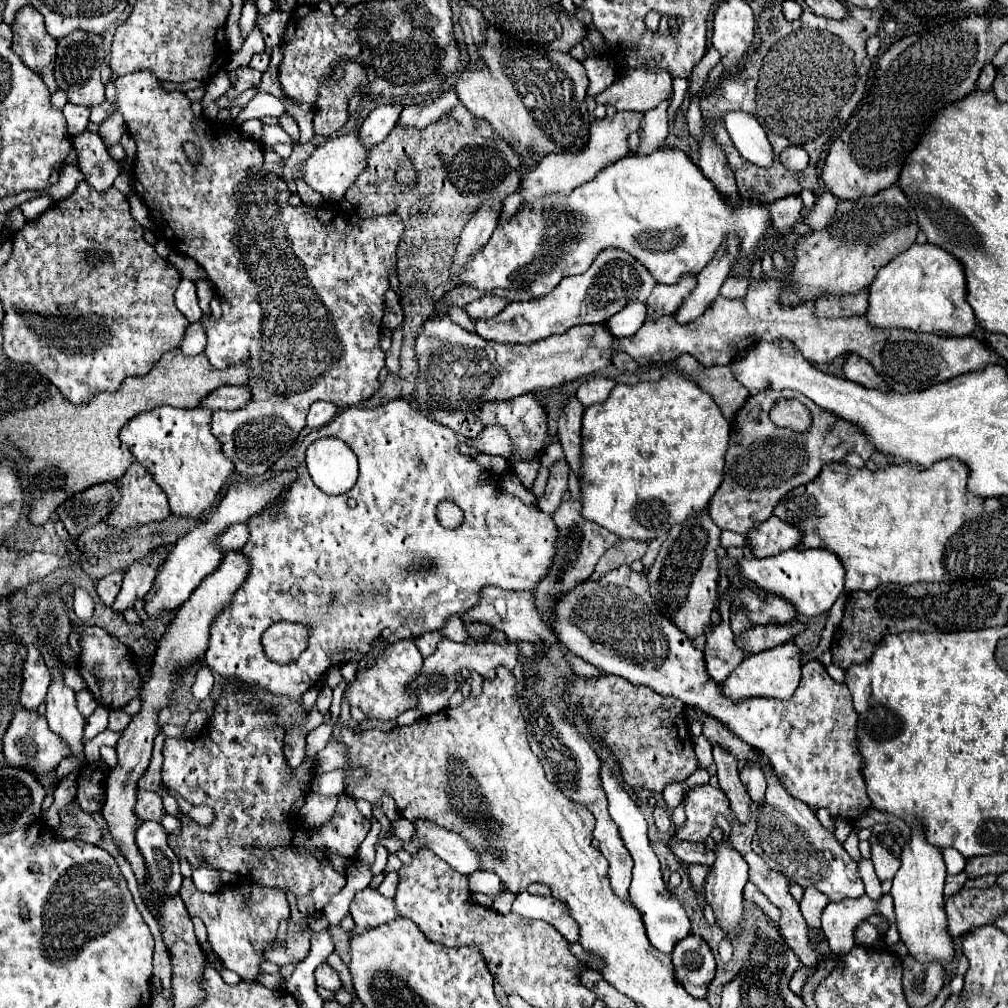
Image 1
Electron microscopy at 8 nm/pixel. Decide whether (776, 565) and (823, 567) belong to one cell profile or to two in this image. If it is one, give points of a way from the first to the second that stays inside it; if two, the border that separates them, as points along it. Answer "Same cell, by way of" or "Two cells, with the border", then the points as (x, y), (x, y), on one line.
Same cell, by way of (799, 565)

